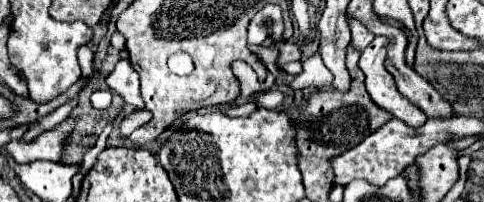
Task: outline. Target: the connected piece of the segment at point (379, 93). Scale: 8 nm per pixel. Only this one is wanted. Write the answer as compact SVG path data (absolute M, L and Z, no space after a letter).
M375 36L375 40L361 52L359 68L365 74L365 88L379 108L387 110L407 126L419 128L423 122L427 122L427 116L415 104L403 98L403 94L399 94L393 76L385 68L387 44L389 40L385 36Z

